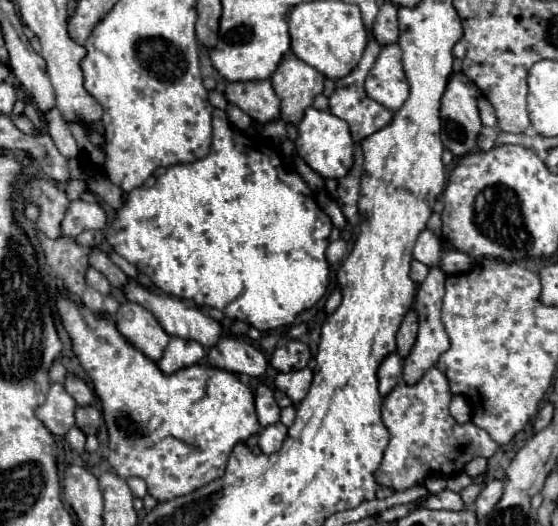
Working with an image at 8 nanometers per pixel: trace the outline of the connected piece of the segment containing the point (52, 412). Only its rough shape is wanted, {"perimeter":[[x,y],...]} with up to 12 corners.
{"perimeter":[[61,383],[49,387],[35,415],[53,435],[75,425],[77,403]]}

